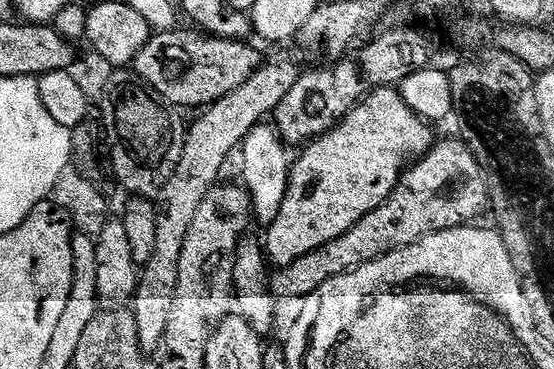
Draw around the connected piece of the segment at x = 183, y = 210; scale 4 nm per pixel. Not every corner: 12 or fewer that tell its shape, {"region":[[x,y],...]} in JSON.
{"region":[[279,53],[187,130],[155,198],[156,246],[131,303],[162,346],[181,250],[231,151],[274,114],[301,66]]}

